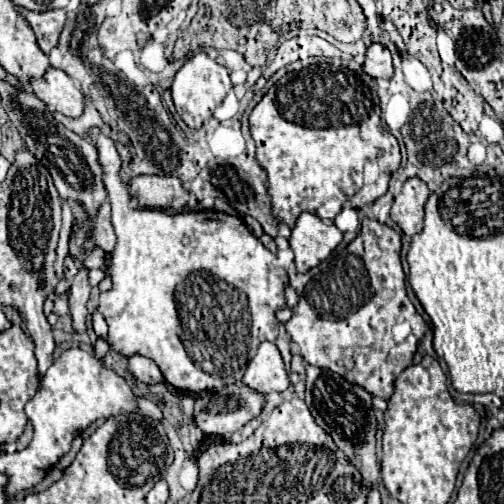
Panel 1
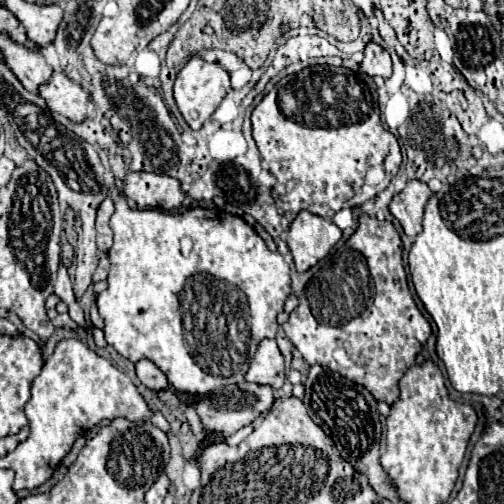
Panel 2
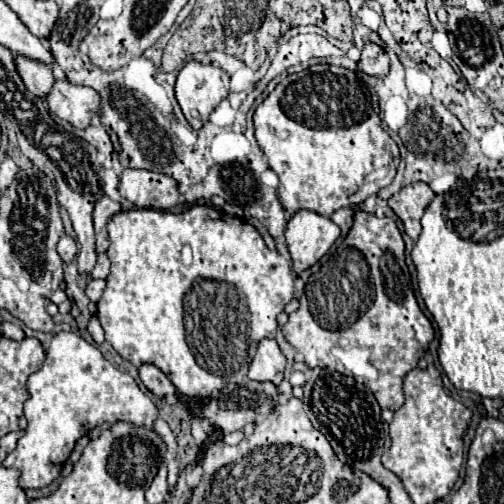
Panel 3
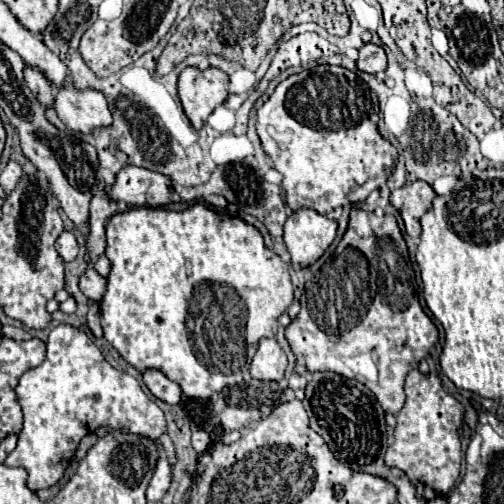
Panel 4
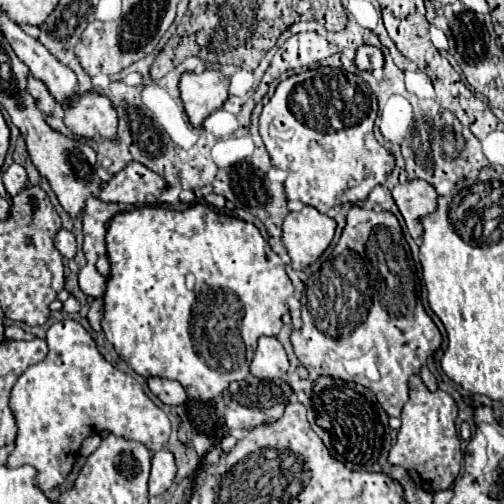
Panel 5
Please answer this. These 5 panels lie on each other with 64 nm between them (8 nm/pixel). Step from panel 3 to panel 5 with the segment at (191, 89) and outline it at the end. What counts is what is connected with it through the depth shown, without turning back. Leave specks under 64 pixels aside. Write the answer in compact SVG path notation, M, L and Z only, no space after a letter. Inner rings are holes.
M204 70L202 74L186 72L180 78L180 94L184 110L192 126L202 122L228 98L228 78L220 70Z

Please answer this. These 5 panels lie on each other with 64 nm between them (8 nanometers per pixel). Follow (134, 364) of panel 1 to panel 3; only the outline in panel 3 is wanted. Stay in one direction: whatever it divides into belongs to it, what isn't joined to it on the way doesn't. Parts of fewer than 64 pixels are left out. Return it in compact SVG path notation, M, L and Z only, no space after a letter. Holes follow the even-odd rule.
M144 364L140 368L140 378L144 382L144 386L158 398L166 400L168 404L176 404L178 402L178 394L176 394L176 386L168 380L168 376L158 370L152 364Z

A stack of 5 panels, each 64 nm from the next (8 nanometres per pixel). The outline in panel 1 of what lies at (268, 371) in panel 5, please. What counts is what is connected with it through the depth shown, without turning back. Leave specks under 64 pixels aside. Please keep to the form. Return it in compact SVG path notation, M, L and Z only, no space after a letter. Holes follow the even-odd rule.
M262 342L256 356L250 360L242 382L262 394L282 392L290 386L284 370L284 360L272 342Z

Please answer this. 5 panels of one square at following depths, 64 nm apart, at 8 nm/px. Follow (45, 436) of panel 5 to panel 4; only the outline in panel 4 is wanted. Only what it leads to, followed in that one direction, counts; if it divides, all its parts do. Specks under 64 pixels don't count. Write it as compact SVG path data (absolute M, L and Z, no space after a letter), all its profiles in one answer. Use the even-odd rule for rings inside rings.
M58 324L52 328L48 336L48 354L46 360L24 372L16 386L16 400L24 414L24 424L18 434L18 446L6 458L6 466L20 466L28 470L28 486L32 490L44 490L54 486L66 472L70 460L76 454L78 442L86 436L96 432L100 426L108 426L112 430L124 430L138 436L148 436L152 442L160 446L160 436L166 432L166 418L164 412L144 394L140 382L130 374L112 368L96 344L88 338L86 332L74 328L70 324Z

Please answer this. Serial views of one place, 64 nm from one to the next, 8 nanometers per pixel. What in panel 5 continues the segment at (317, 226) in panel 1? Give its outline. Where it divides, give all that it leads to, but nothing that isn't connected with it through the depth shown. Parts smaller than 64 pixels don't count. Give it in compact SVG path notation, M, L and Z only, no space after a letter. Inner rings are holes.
M304 206L298 212L290 212L282 224L282 240L288 250L288 256L292 258L292 268L302 270L302 268L310 266L312 262L316 262L320 258L320 254L332 242L334 230L336 230L336 222L312 206Z

